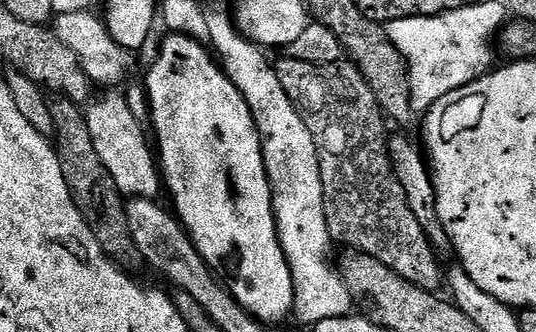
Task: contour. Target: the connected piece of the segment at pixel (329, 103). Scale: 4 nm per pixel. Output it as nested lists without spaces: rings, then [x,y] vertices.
[[[282,56],[275,69],[283,92],[315,140],[330,239],[345,246],[341,248],[374,258],[419,288],[440,291],[443,266],[441,270],[437,263],[438,251],[411,212],[407,193],[396,178],[385,134],[387,119],[359,68],[349,60],[320,66]]]

